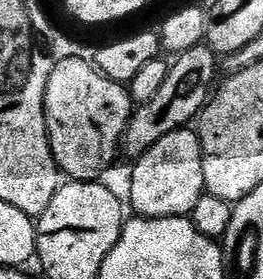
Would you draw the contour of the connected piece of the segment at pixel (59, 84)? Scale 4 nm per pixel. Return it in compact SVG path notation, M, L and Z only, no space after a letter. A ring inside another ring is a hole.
M63 57L55 61L54 71L48 80L45 112L50 151L54 153L59 171L75 182L93 182L103 177L101 174L113 164L114 157L119 157L122 137L126 134L126 125L132 113L130 91L123 83L114 82L101 74L98 67L86 58Z

